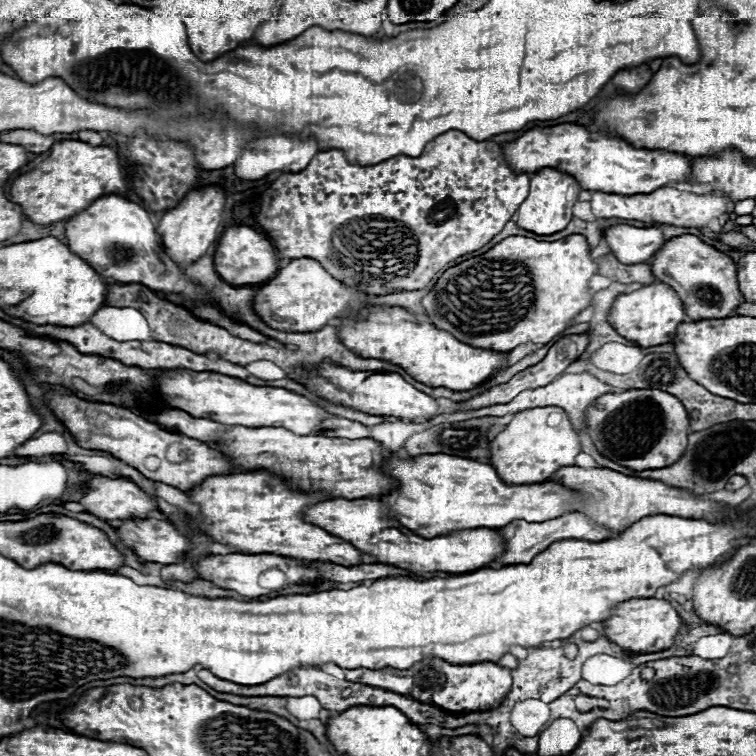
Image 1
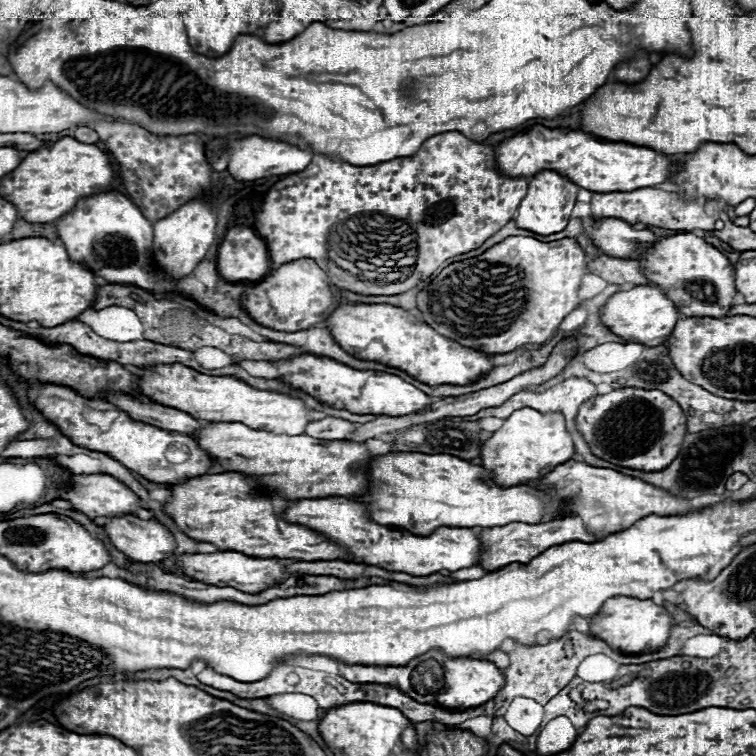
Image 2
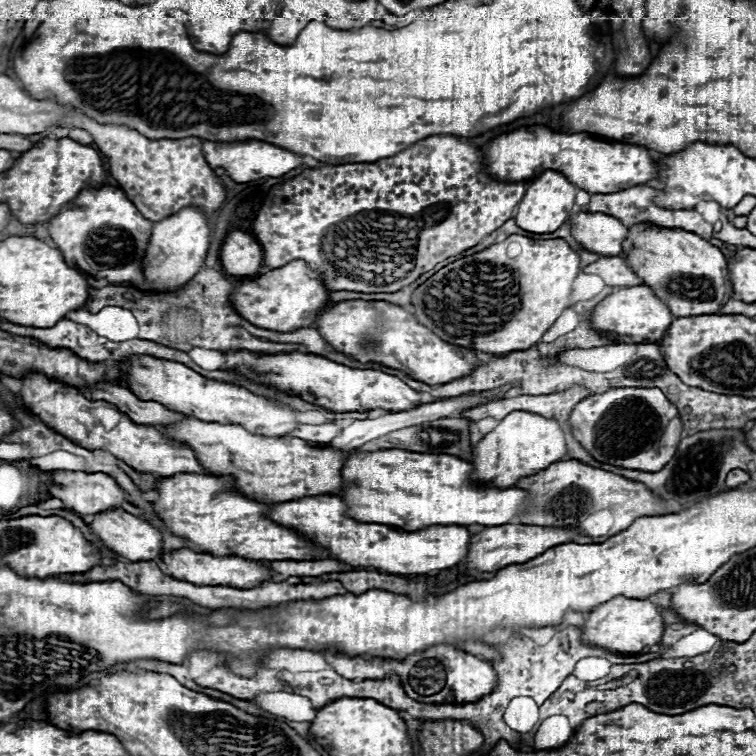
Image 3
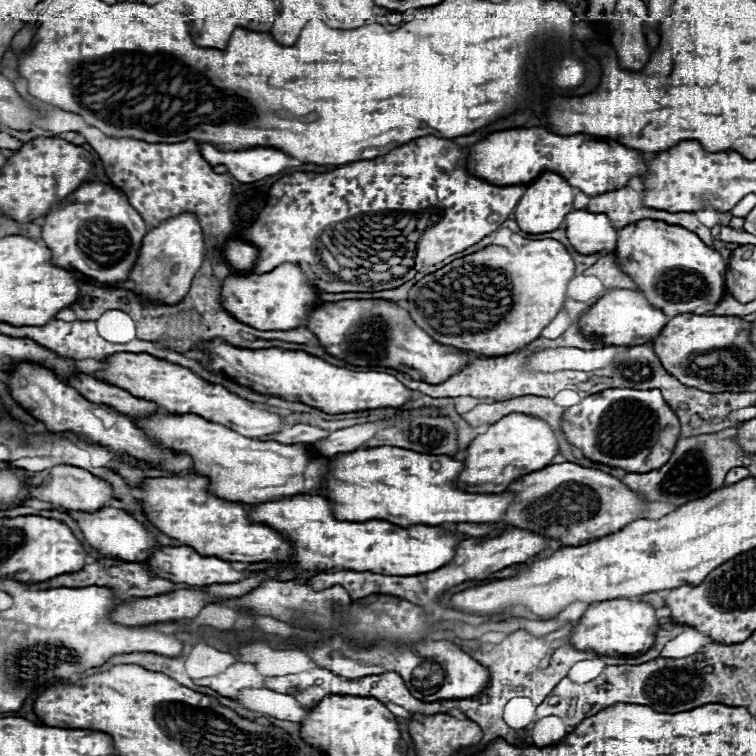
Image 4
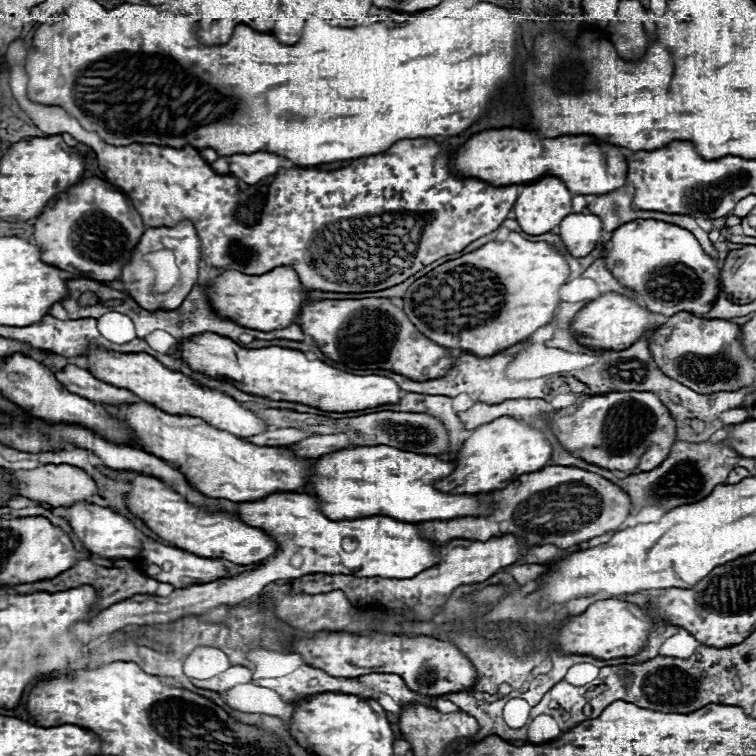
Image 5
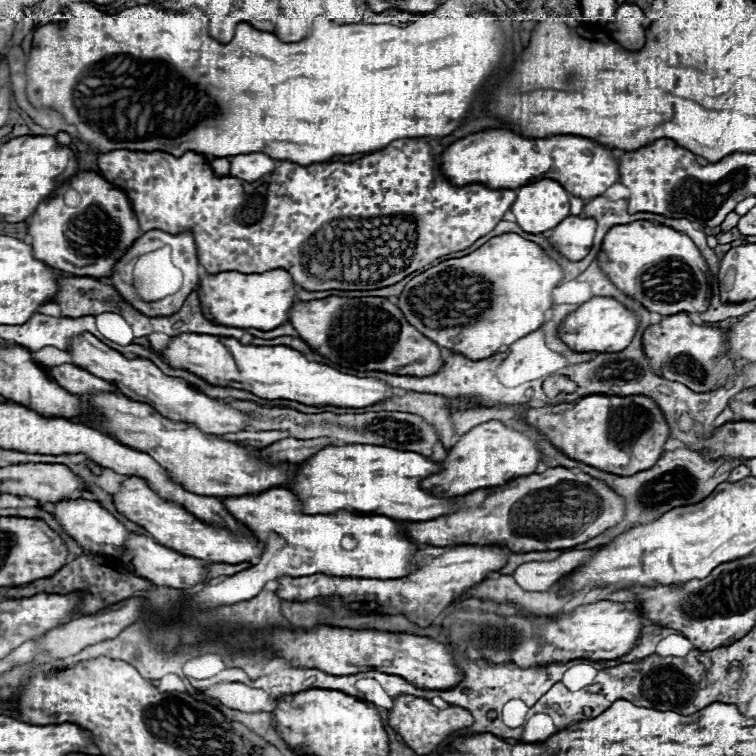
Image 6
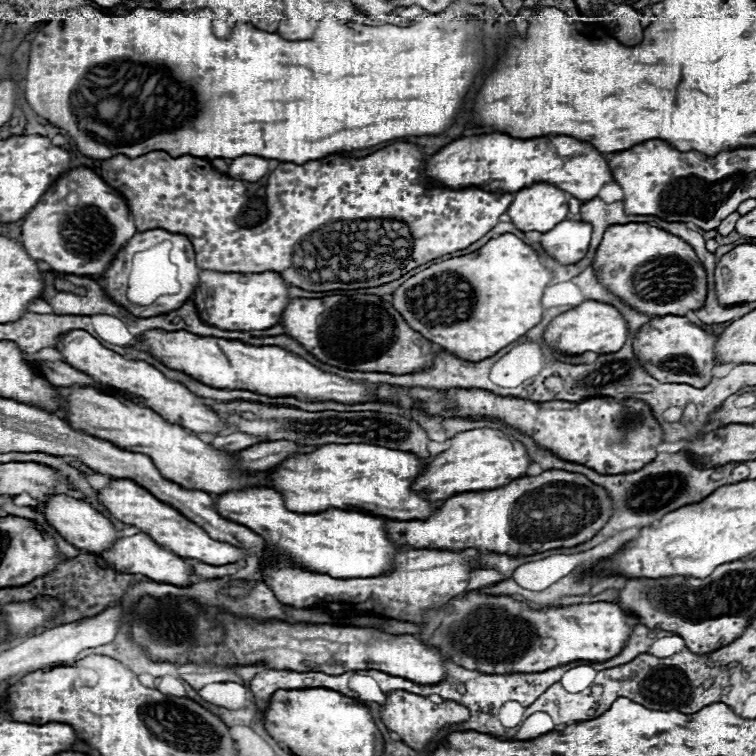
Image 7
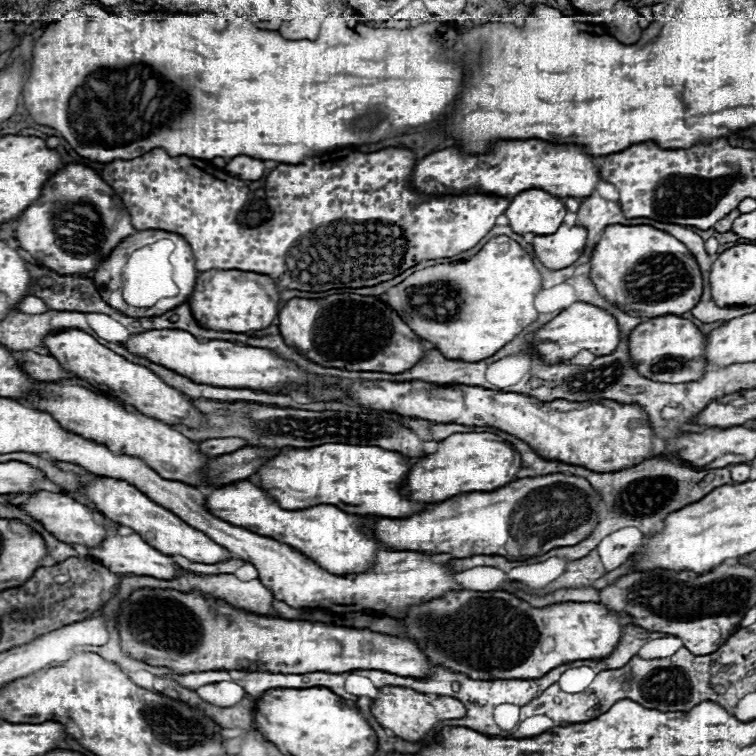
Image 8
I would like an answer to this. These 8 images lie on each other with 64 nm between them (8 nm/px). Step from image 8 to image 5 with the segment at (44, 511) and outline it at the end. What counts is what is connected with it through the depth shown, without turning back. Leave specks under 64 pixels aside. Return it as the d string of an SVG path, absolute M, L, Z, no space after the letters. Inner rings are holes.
M78 502L72 506L64 506L62 518L70 524L72 532L78 536L82 546L94 554L100 554L104 558L136 558L140 552L140 538L142 532L134 528L134 524L110 508L102 508L98 504L88 504L88 502Z

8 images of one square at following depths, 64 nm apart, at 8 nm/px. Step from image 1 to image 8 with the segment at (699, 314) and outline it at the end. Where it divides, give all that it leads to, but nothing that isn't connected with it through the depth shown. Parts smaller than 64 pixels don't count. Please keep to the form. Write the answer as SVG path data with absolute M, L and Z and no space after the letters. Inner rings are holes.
M608 226L592 250L590 280L602 298L606 298L610 304L622 306L620 310L640 318L658 318L666 314L680 316L692 310L702 296L702 274L690 250L670 234L664 234L662 230L650 226Z

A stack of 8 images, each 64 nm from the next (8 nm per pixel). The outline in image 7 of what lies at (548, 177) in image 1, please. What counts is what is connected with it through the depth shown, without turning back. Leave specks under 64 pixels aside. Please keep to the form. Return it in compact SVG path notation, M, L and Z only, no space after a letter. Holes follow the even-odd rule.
M534 184L514 194L508 214L518 230L544 234L566 220L568 200L566 194L556 186Z

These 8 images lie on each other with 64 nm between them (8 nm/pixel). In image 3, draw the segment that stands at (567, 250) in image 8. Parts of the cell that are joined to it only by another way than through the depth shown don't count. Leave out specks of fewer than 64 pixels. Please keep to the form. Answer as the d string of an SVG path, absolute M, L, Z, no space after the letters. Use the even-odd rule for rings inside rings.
M576 212L570 216L570 224L572 236L582 248L602 256L620 256L628 228L616 218L600 212Z

